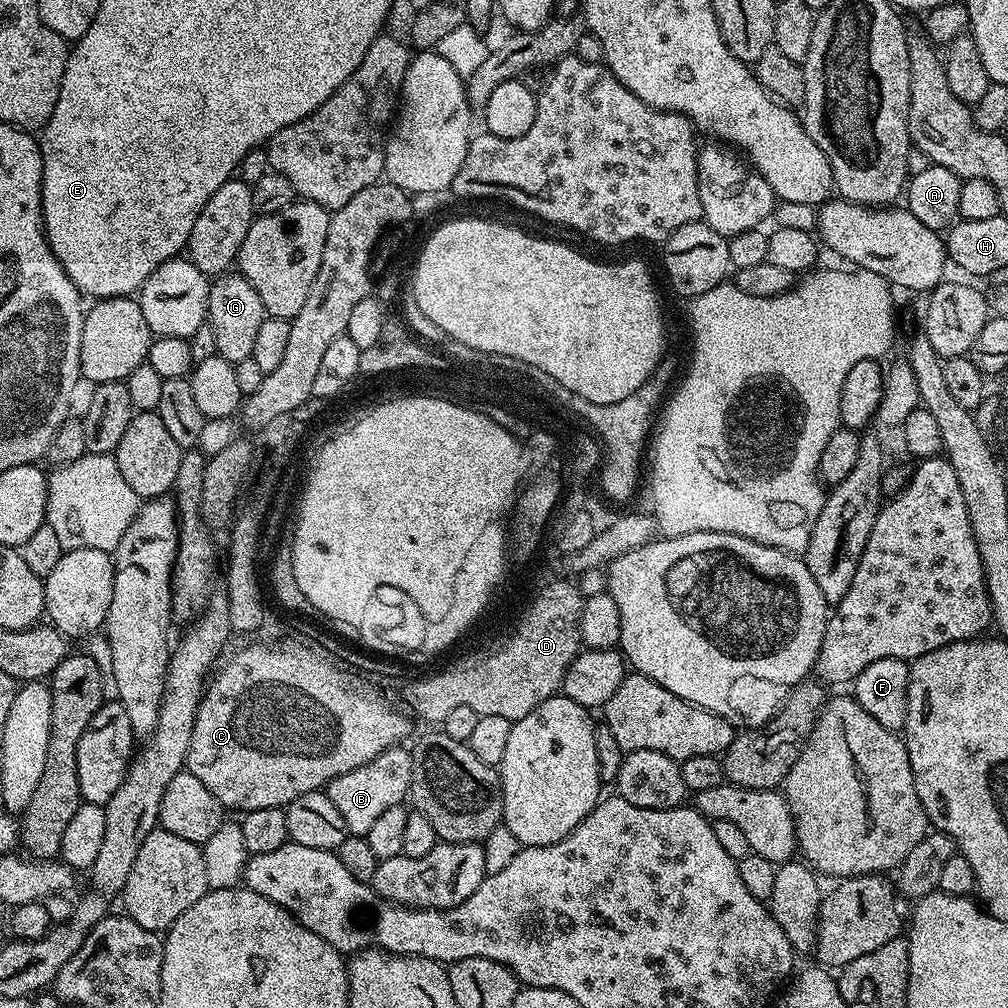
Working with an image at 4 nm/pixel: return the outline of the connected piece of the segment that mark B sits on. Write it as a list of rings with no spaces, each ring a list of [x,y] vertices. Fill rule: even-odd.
[[[393,746],[370,762],[341,776],[335,776],[326,785],[326,791],[338,814],[346,818],[349,833],[354,836],[367,836],[370,826],[374,826],[374,822],[385,810],[390,810],[390,806],[401,803],[409,795],[411,786],[412,753],[407,747],[404,749],[404,746]]]

